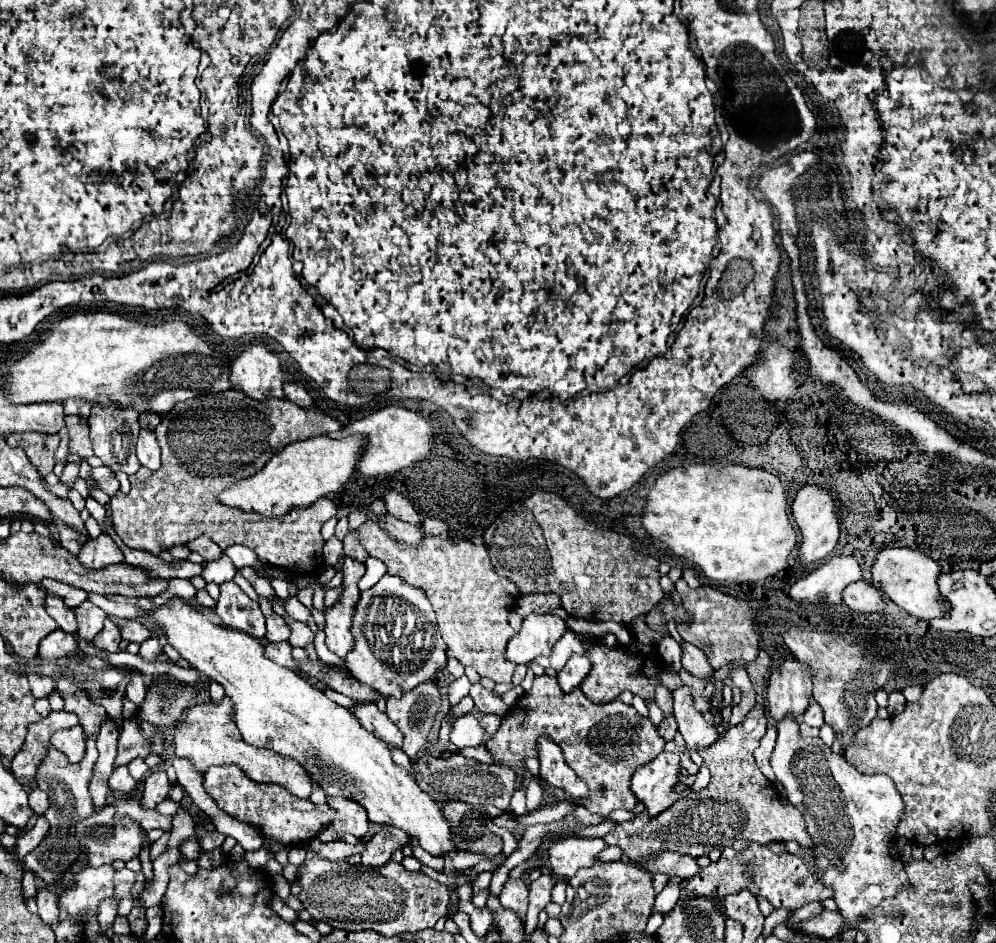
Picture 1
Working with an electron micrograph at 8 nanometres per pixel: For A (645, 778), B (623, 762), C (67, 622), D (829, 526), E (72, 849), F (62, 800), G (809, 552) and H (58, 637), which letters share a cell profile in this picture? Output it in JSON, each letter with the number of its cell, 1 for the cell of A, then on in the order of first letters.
{"A":1,"B":2,"C":3,"D":4,"E":5,"F":5,"G":4,"H":6}

